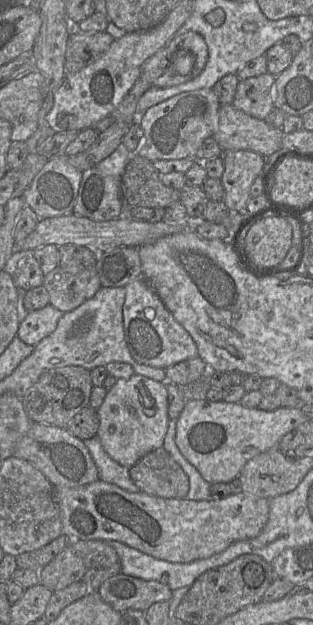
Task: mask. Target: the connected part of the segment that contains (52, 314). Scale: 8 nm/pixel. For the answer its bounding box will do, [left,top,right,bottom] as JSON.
[16,304,63,346]

